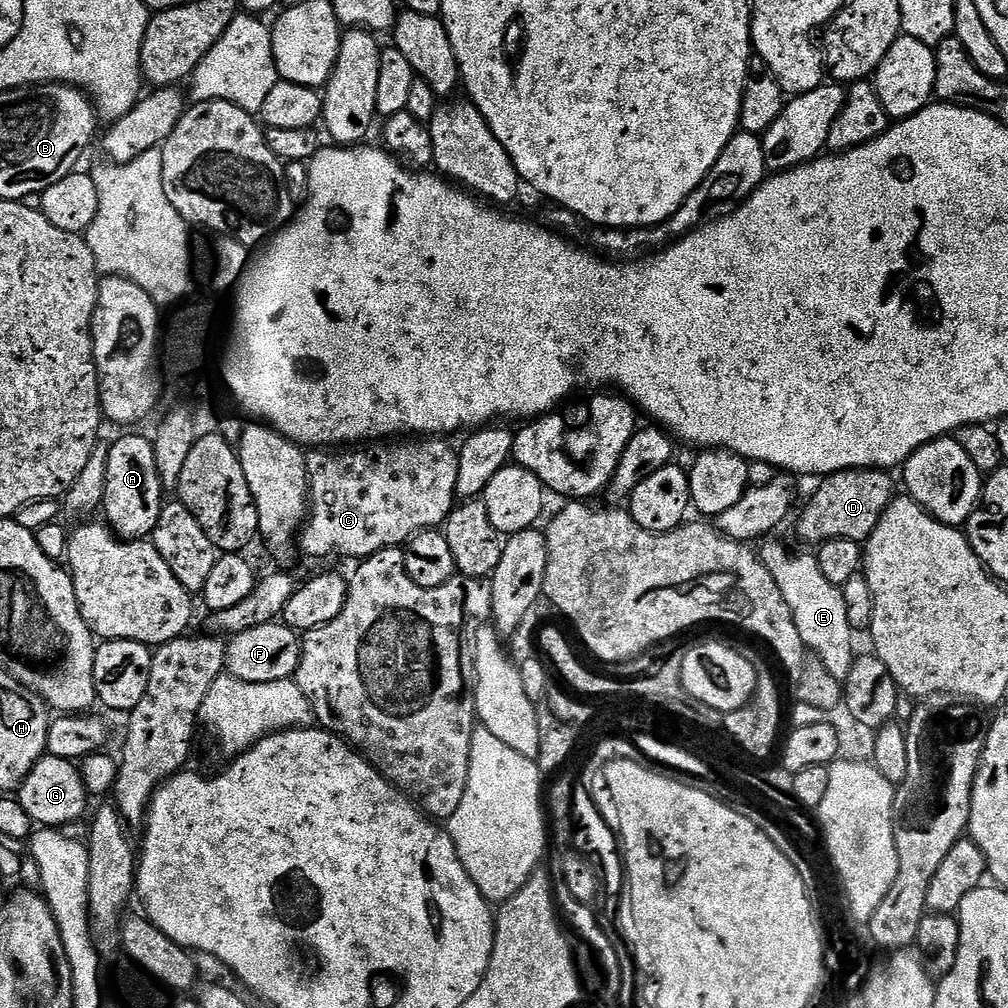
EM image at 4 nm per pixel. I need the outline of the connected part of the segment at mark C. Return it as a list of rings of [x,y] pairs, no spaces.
[[[412,438],[407,442],[376,442],[371,445],[372,452],[364,450],[336,450],[333,456],[324,456],[313,463],[310,468],[310,515],[298,533],[298,548],[308,556],[356,556],[367,558],[378,554],[387,548],[400,548],[407,545],[413,536],[420,532],[436,530],[447,520],[457,503],[456,487],[458,486],[458,452],[455,447],[448,445],[444,438]]]

